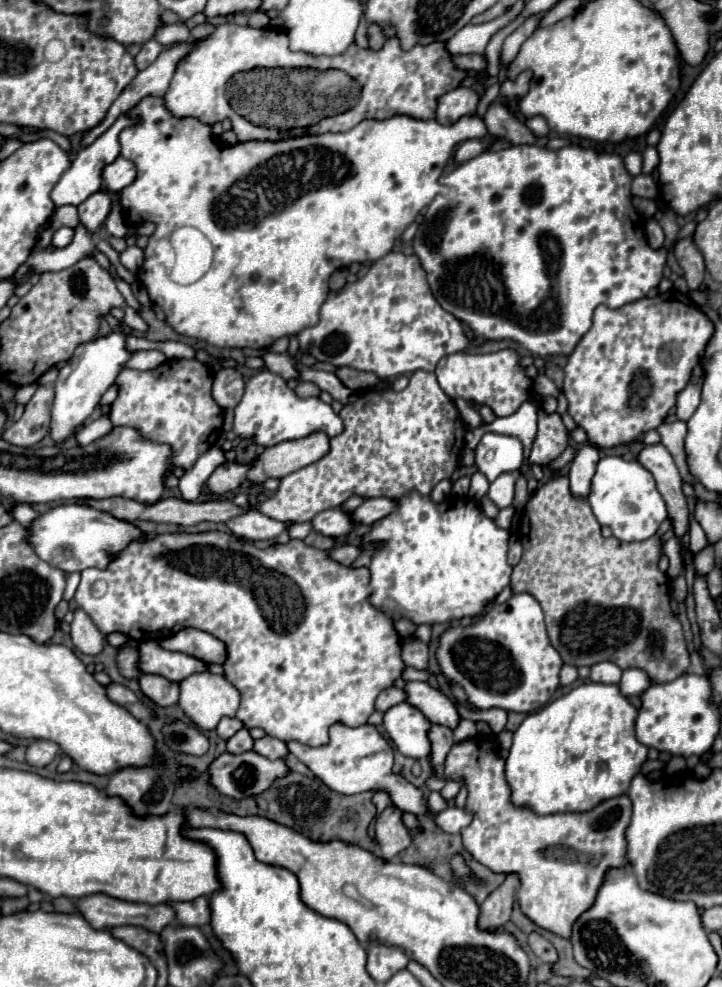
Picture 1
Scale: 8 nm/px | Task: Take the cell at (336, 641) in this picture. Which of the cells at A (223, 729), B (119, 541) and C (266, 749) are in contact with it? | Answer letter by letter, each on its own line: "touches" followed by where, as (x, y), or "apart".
A: touches (240, 720)
B: touches (111, 556)
C: touches (276, 737)

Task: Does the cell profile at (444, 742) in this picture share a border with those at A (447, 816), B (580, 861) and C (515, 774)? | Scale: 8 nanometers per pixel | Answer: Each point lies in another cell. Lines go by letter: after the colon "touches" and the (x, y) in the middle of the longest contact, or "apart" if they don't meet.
A: apart
B: touches (445, 758)
C: apart

